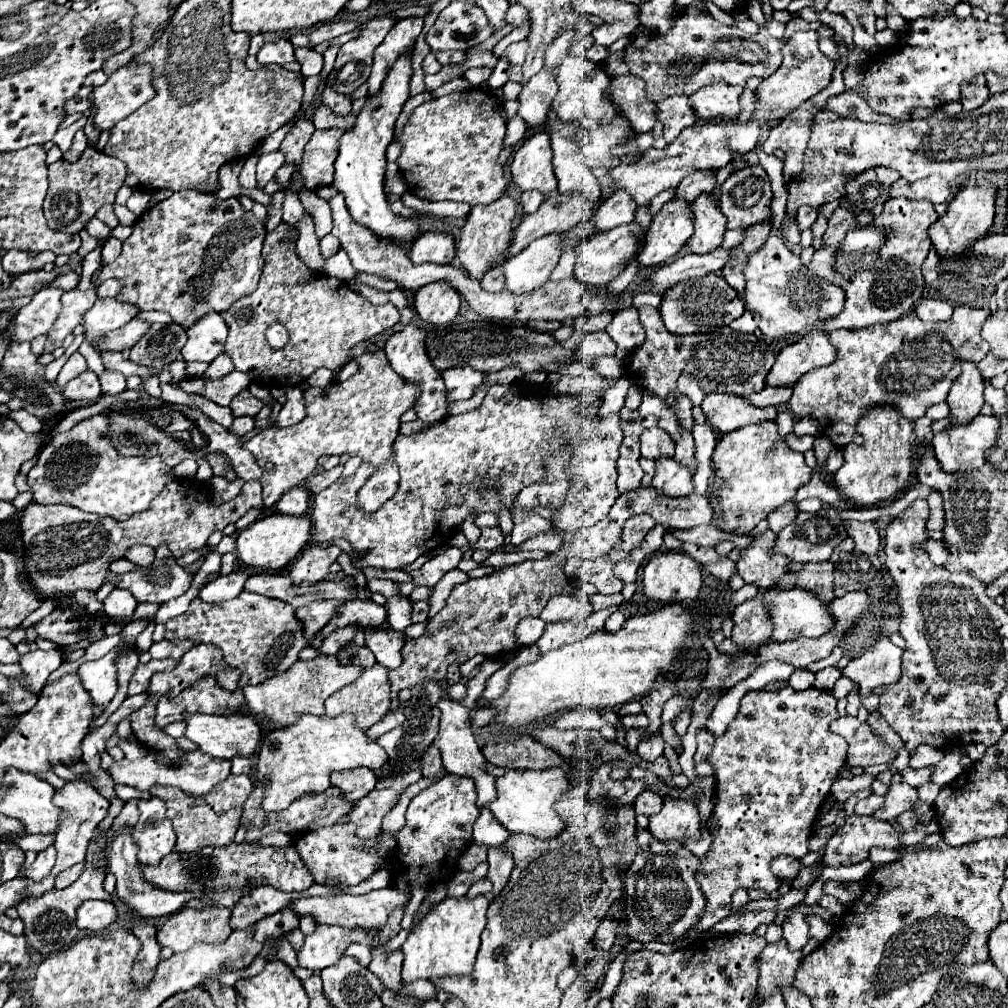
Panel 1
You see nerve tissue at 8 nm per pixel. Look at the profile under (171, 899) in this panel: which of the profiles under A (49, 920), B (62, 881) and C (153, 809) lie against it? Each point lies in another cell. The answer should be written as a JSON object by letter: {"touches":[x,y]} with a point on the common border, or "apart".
{"A":{"touches":[106,861]},"B":"apart","C":{"touches":[136,846]}}

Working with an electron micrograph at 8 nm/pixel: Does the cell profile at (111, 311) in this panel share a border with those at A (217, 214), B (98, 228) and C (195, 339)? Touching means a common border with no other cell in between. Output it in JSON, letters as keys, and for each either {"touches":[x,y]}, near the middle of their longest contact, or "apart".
{"A":{"touches":[129,302]},"B":"apart","C":"apart"}

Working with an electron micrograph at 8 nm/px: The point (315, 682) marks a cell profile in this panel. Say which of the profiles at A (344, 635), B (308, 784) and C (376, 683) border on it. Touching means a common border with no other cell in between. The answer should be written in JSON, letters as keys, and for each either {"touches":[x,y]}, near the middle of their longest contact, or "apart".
{"A":{"touches":[327,654]},"B":{"touches":[299,719]},"C":{"touches":[339,690]}}

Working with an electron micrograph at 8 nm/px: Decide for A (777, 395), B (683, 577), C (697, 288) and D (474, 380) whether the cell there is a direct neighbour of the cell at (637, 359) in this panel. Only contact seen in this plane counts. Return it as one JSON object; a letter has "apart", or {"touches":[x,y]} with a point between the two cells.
{"A":{"touches":[756,392]},"B":"apart","C":{"touches":[685,334]},"D":"apart"}

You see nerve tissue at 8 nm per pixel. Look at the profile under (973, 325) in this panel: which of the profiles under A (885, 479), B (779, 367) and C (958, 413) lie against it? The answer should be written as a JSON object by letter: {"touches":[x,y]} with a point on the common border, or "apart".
{"A":{"touches":[866,413]},"B":{"touches":[821,366]},"C":{"touches":[959,374]}}

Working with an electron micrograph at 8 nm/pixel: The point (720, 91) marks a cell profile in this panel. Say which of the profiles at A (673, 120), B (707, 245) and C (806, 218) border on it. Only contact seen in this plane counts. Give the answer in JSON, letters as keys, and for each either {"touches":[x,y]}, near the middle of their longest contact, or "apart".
{"A":{"touches":[692,108]},"B":"apart","C":"apart"}

